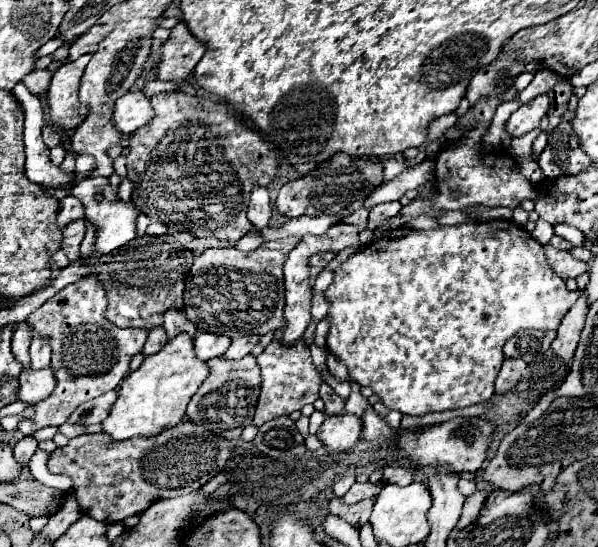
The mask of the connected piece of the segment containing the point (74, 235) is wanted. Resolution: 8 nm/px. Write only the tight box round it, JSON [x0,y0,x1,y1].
[62,220,86,262]

